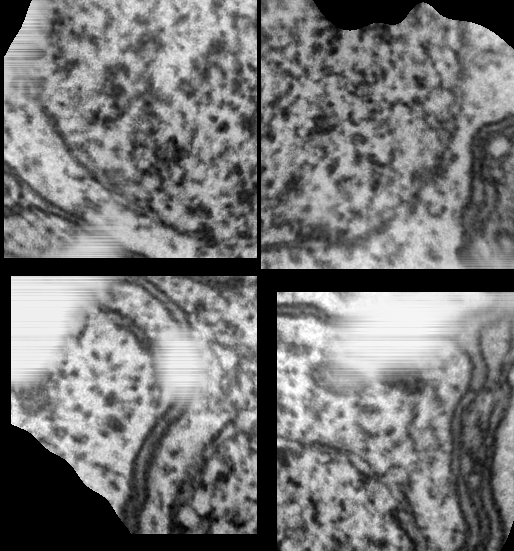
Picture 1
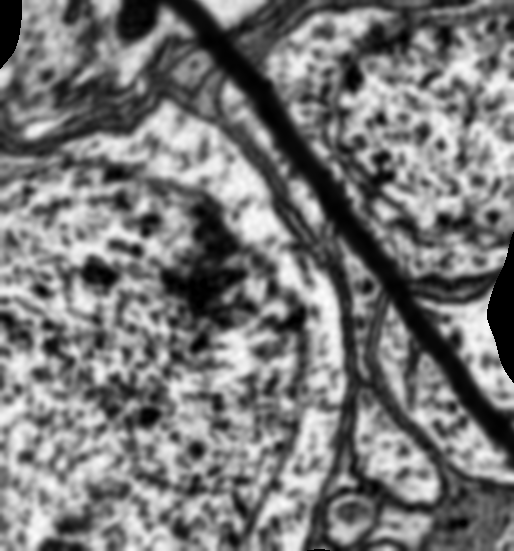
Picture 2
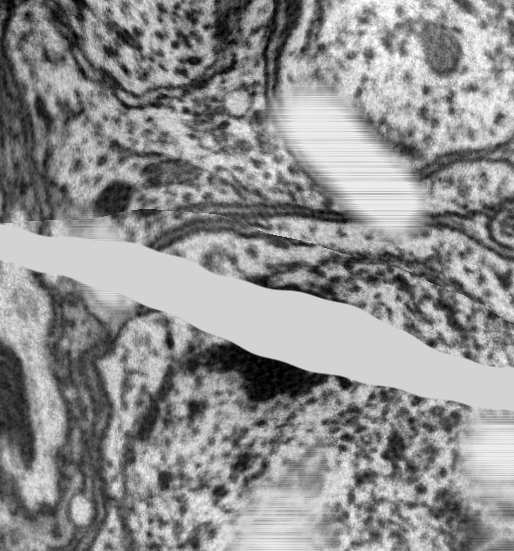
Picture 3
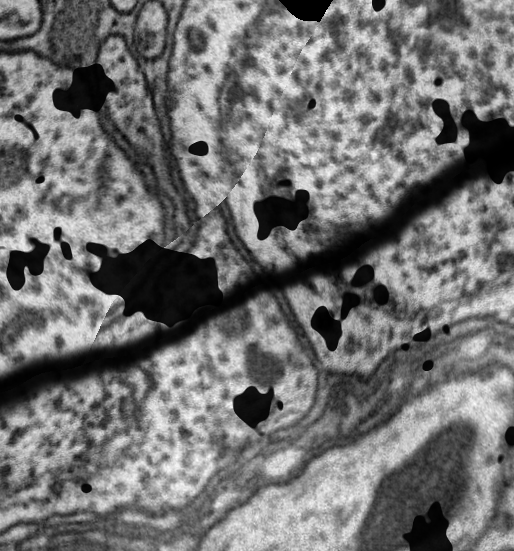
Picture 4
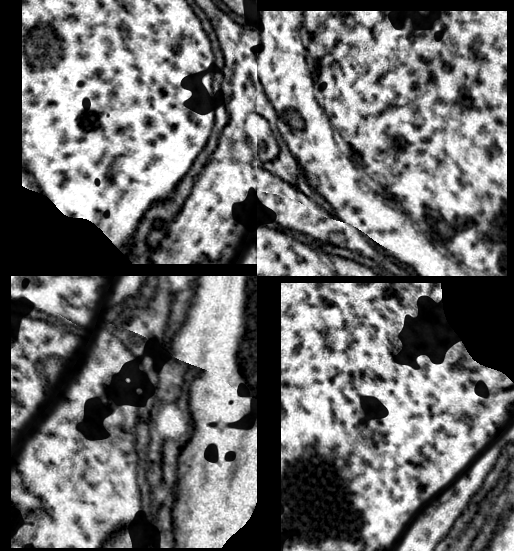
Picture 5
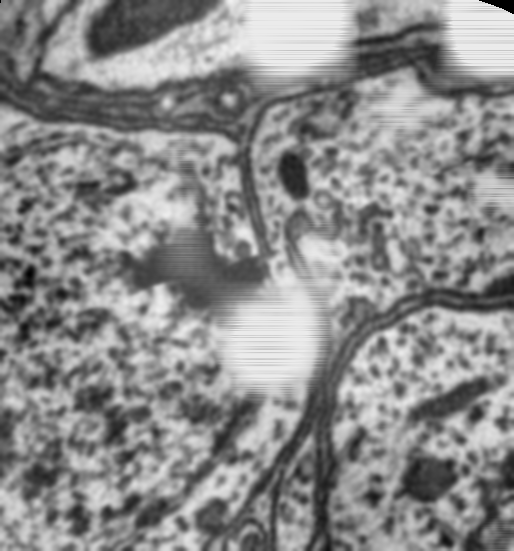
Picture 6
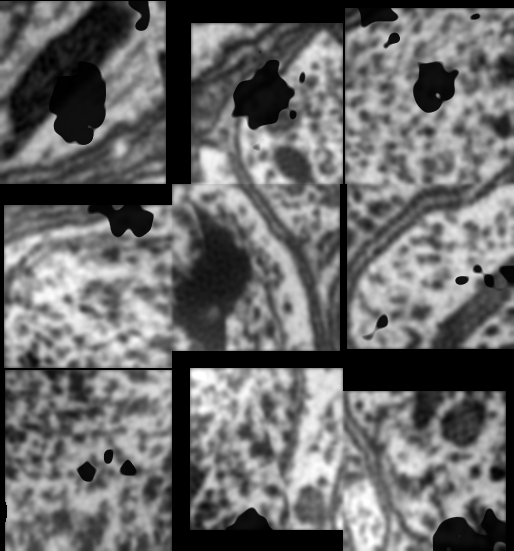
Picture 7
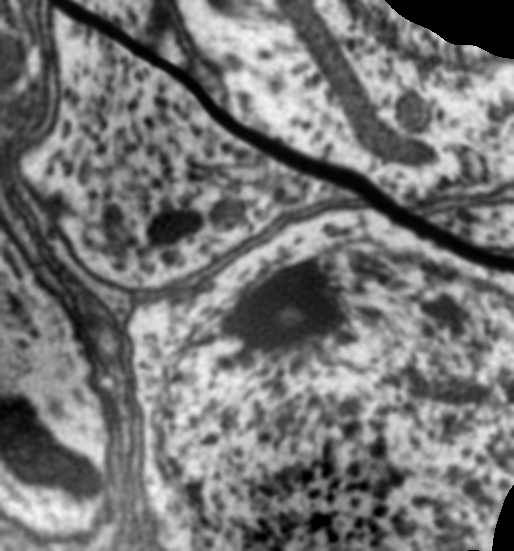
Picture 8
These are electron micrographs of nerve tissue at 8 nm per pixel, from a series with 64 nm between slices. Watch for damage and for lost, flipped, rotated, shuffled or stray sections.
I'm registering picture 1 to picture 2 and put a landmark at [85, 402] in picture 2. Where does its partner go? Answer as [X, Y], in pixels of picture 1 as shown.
[241, 34]

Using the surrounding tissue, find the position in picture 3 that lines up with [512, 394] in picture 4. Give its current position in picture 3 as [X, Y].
[42, 531]

